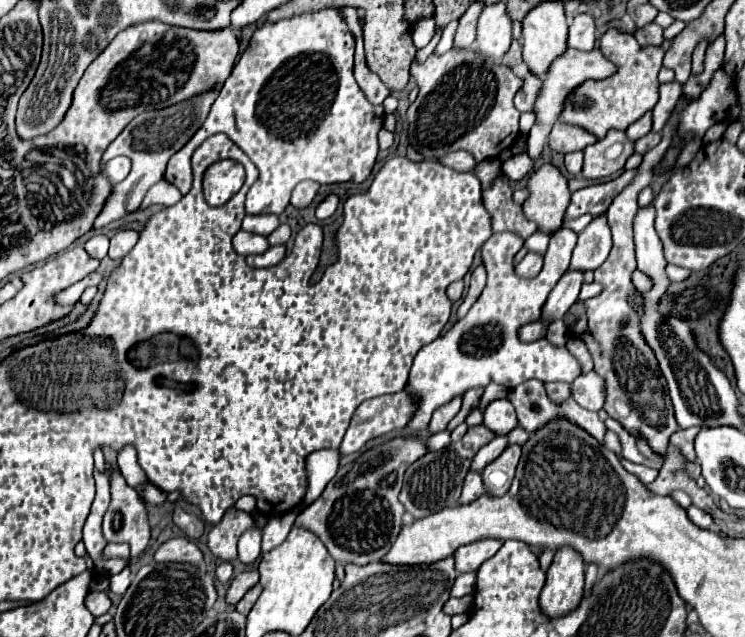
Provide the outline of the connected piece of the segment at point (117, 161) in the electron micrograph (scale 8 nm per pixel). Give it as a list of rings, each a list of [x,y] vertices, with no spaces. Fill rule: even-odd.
[[[113,157],[111,161],[105,163],[103,173],[107,175],[109,183],[115,185],[115,183],[123,181],[129,175],[129,169],[131,169],[131,161],[127,157]]]

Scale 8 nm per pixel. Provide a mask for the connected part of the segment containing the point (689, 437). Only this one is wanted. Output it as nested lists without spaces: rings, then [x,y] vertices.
[[[691,427],[691,429],[679,429],[675,431],[675,435],[671,435],[671,443],[673,447],[677,447],[681,451],[683,457],[687,459],[695,459],[695,451],[693,451],[693,439],[699,433],[699,427]]]

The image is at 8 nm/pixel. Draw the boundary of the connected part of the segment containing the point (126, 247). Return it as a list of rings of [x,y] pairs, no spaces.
[[[123,229],[111,237],[111,247],[109,247],[109,257],[111,259],[121,259],[125,257],[137,243],[139,233],[135,229]]]

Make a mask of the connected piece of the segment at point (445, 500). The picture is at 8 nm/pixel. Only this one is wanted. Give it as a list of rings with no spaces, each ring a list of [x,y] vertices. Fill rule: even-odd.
[[[475,425],[475,427],[467,429],[467,433],[461,441],[451,443],[441,451],[425,453],[421,459],[411,463],[405,471],[403,489],[399,495],[399,501],[403,503],[405,511],[409,511],[415,519],[419,519],[419,517],[427,517],[435,511],[441,511],[445,507],[453,507],[461,495],[461,485],[463,485],[463,479],[469,471],[469,463],[471,463],[473,455],[485,443],[489,443],[493,437],[495,437],[495,433],[489,431],[485,425]]]

